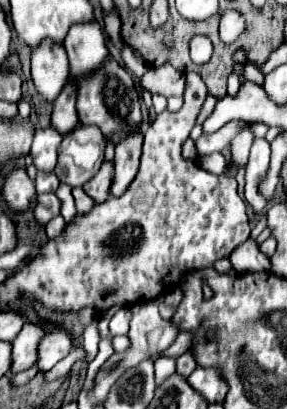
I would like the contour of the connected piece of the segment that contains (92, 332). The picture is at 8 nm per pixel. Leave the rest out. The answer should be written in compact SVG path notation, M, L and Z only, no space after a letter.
M95 315L95 317L93 317L93 323L85 329L85 335L83 335L83 345L85 345L85 349L87 349L87 361L91 361L91 359L97 355L97 347L99 347L97 321L99 321L99 317Z

